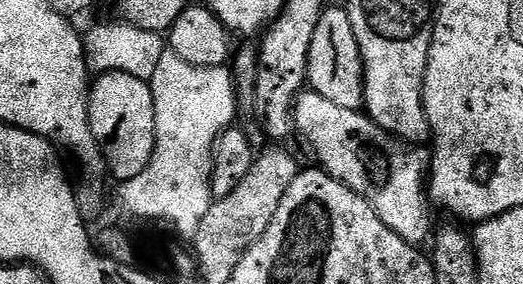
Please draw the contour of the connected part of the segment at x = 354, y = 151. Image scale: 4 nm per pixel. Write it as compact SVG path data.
M308 89L298 95L297 104L293 106L293 126L296 134L301 134L317 154L321 162L318 164L341 183L346 183L356 195L364 197L377 210L383 223L399 233L403 241L421 245L434 234L434 208L427 194L427 172L431 163L420 146L384 131L361 111L343 109Z

